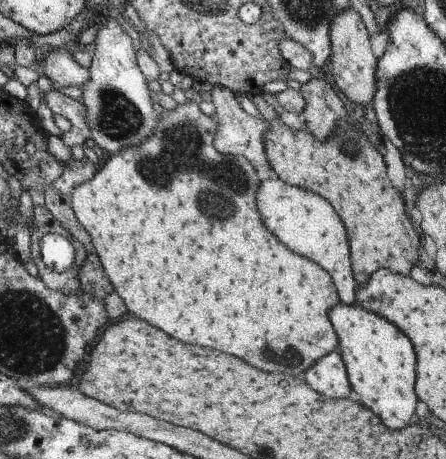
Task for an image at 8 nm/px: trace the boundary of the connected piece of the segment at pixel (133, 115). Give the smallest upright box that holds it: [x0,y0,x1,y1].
[78,16,158,156]

